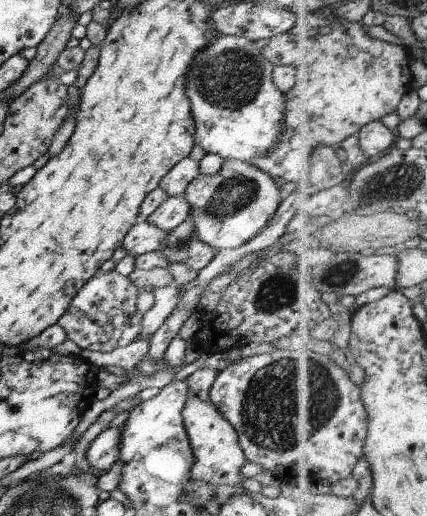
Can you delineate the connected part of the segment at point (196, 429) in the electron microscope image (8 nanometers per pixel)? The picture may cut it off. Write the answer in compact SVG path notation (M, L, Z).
M204 368L186 377L185 385L188 391L181 412L181 421L192 451L190 479L213 485L240 486L246 477L242 476L239 470L246 459L238 446L237 435L232 425L216 411L216 407L208 399L208 389L217 373L214 369Z

